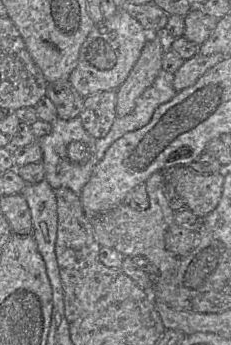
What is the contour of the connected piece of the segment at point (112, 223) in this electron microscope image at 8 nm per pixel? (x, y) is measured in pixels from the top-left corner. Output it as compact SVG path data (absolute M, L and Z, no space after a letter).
M163 172L153 173L145 182L149 198L149 206L145 210L135 210L122 203L91 220L94 237L99 245L113 248L124 255L132 257L144 256L154 264L159 274L175 268L178 257L166 248L165 234L174 223L174 211L170 207L166 192Z

